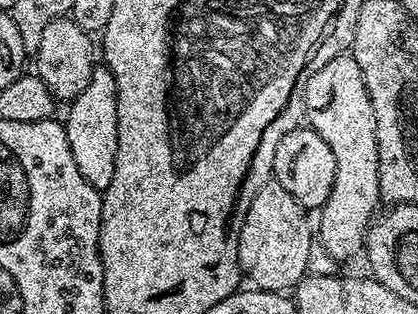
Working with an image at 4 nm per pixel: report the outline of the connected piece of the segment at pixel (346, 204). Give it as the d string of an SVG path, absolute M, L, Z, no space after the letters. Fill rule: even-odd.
M334 54L327 60L330 60L327 64L320 65L314 73L311 71L305 77L306 89L302 96L300 92L300 100L306 105L306 124L316 130L324 142L328 142L336 158L336 182L332 186L332 194L328 194L328 202L321 206L322 217L318 224L316 220L316 236L328 254L339 262L345 262L349 256L363 251L366 232L379 211L376 118L372 114L364 74L360 74L360 66L356 66L353 54Z

